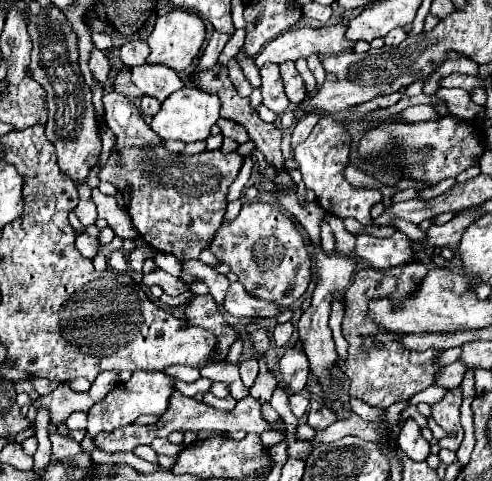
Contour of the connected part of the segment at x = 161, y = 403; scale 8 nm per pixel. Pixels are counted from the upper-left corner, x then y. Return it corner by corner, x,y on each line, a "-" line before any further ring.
135,371
127,383
117,385
113,391
107,393
107,397
103,401
95,403
89,409
87,433
89,433
89,437
95,437
101,431
113,431
113,429
131,425
139,415
161,417
167,411
169,399
173,393
175,393
175,377
171,377
163,371

